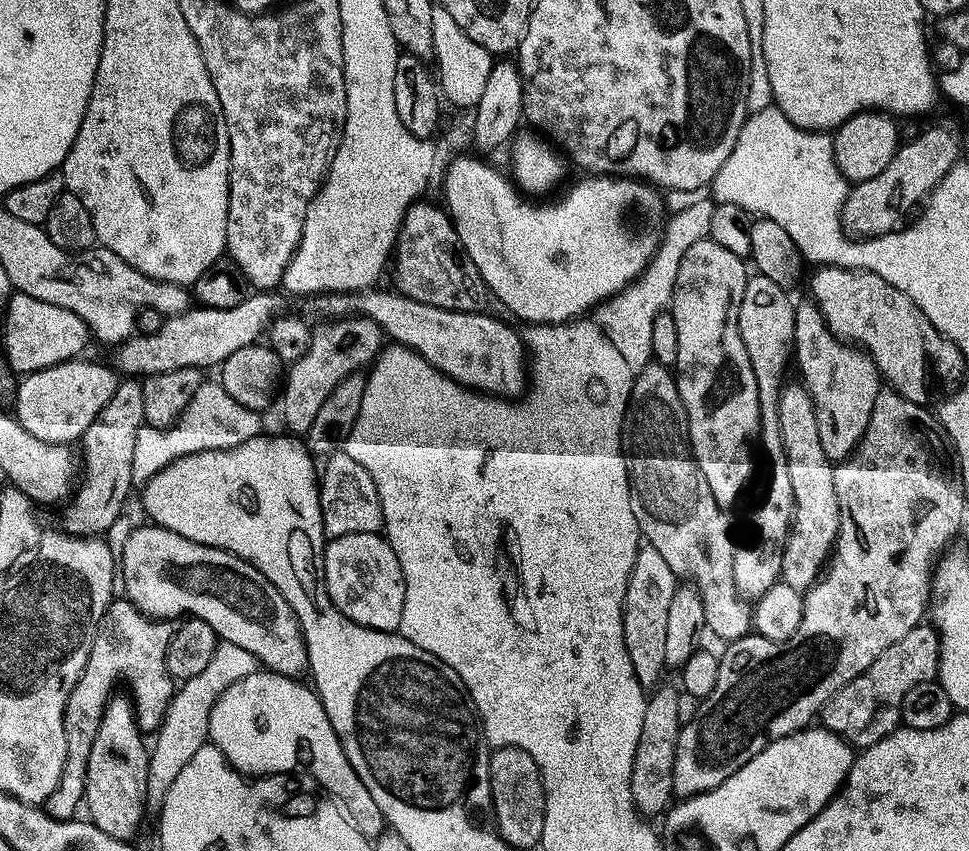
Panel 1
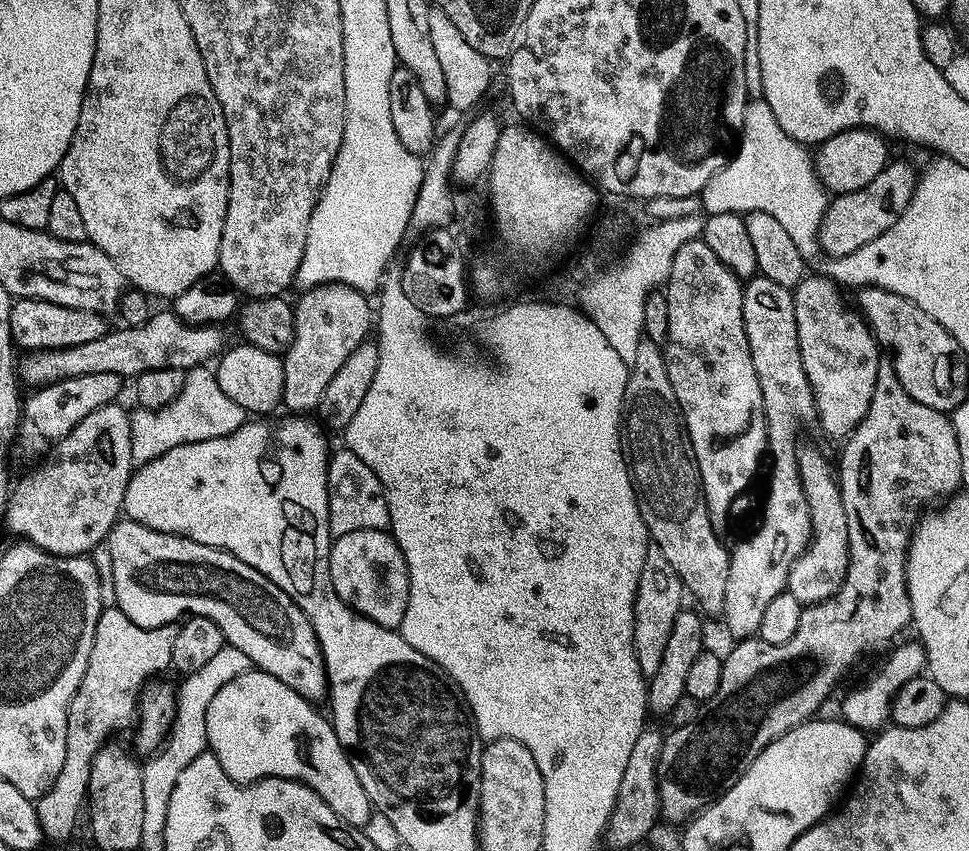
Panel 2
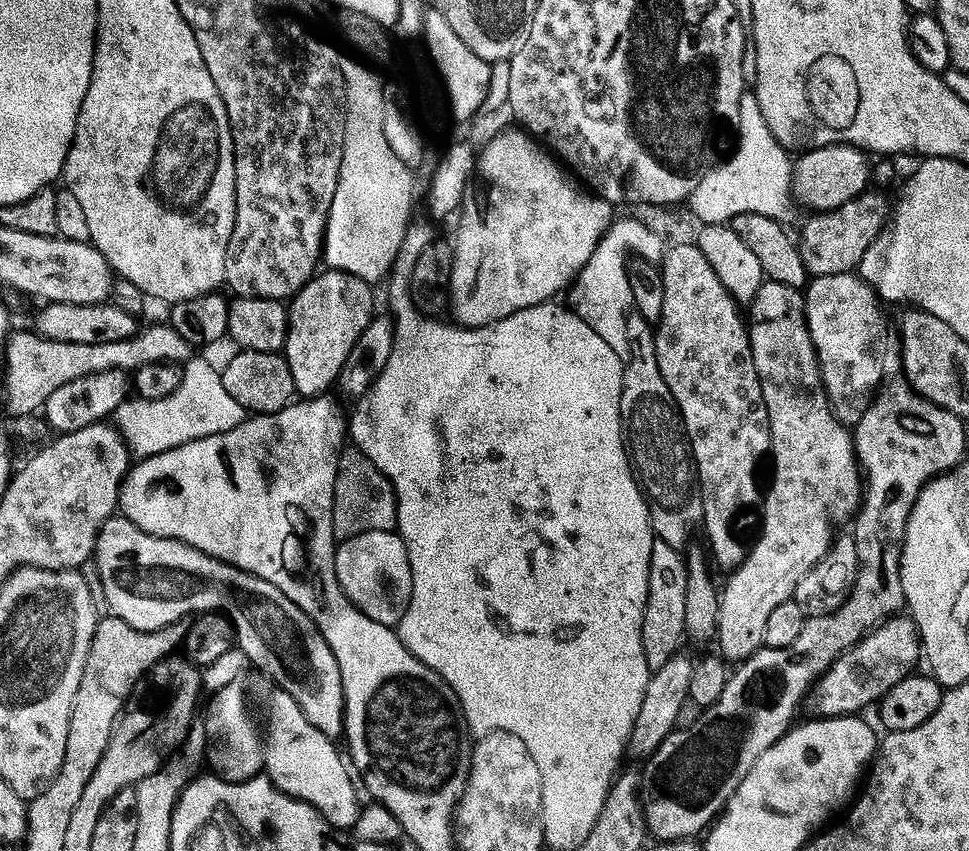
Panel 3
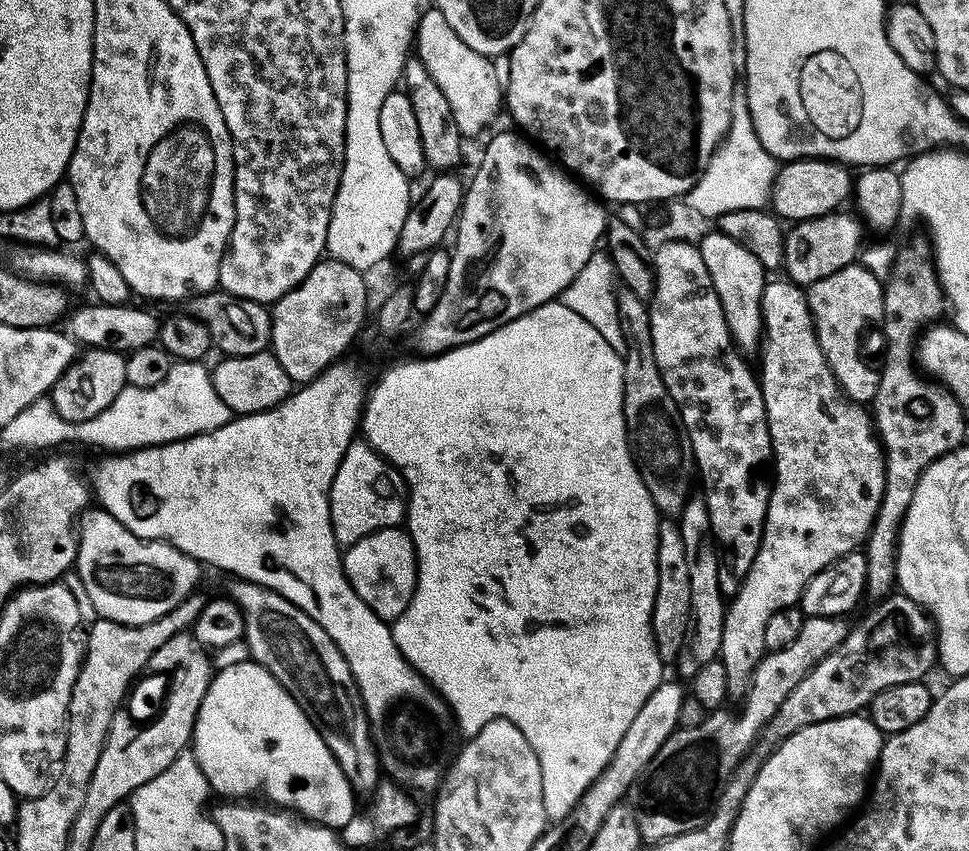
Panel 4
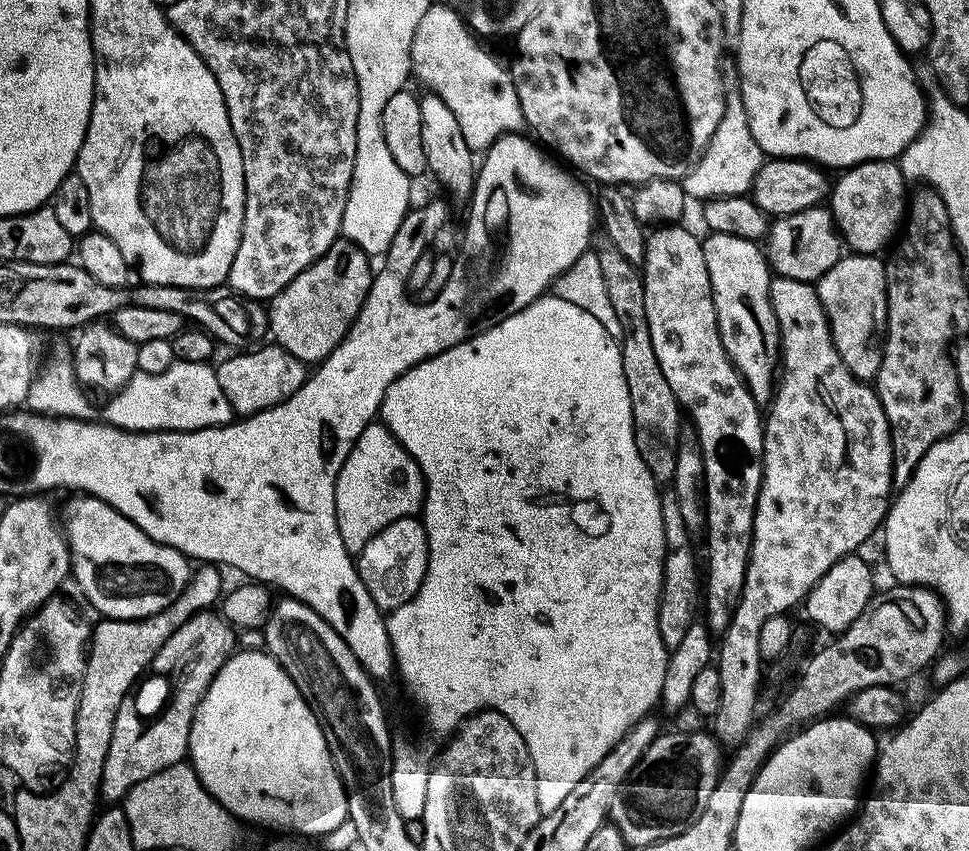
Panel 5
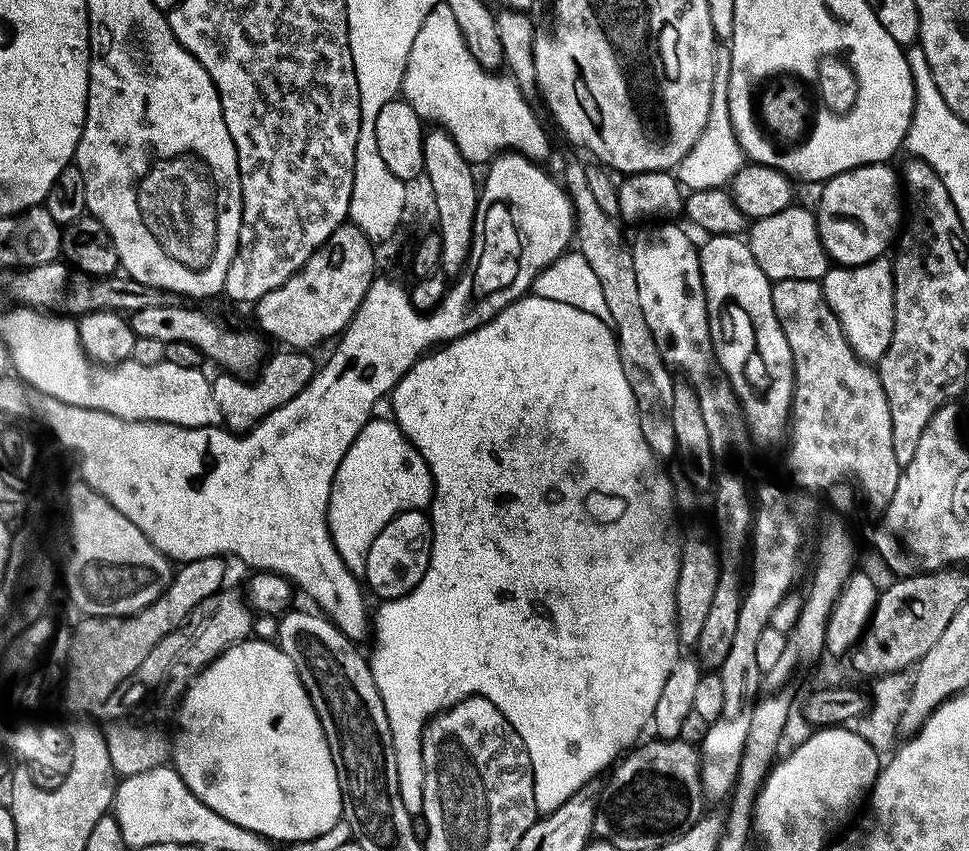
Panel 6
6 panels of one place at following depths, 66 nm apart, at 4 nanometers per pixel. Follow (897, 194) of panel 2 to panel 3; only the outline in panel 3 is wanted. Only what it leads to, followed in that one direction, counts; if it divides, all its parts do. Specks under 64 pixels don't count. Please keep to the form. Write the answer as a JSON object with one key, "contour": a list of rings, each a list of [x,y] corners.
{"contour":[[[866,190],[850,202],[832,208],[828,212],[819,212],[805,224],[797,248],[807,273],[812,276],[825,276],[830,273],[851,271],[857,267],[864,252],[887,225],[892,212],[891,201],[880,192]]]}

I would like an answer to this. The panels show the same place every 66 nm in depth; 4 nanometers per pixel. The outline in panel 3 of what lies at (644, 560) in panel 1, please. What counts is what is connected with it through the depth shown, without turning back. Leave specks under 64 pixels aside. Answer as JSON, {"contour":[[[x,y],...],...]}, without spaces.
{"contour":[[[653,539],[650,550],[650,578],[648,579],[648,597],[642,614],[640,627],[640,651],[646,658],[649,669],[666,666],[670,658],[677,655],[680,640],[685,639],[686,622],[686,570],[684,556],[666,542]]]}

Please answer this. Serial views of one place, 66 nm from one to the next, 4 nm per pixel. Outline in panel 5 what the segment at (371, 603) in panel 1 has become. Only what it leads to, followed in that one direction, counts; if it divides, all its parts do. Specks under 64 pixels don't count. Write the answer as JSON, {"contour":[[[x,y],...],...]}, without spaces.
{"contour":[[[407,516],[398,522],[390,522],[355,557],[356,569],[370,590],[370,598],[381,612],[390,614],[398,606],[410,602],[418,594],[428,569],[428,539],[423,523],[416,516]]]}

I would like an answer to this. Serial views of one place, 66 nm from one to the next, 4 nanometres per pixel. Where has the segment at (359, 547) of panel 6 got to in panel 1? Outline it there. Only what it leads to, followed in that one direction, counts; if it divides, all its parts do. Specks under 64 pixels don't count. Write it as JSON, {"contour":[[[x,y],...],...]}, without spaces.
{"contour":[[[343,450],[333,452],[323,461],[318,479],[325,537],[359,532],[380,532],[383,529],[382,502],[378,498],[374,478],[370,478],[368,471],[358,466],[358,462],[350,458],[350,454],[346,454]]]}

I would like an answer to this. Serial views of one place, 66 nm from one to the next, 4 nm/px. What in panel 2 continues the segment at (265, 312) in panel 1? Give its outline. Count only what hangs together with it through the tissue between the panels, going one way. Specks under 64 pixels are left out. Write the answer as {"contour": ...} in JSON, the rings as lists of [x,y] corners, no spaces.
{"contour":[[[156,310],[142,326],[120,326],[117,332],[116,329],[109,330],[94,342],[82,342],[82,346],[28,352],[28,361],[22,364],[22,380],[25,385],[47,386],[60,380],[77,380],[86,374],[118,374],[121,378],[135,378],[146,370],[191,370],[207,365],[221,355],[225,347],[224,330],[215,324],[187,324],[171,310]]]}

